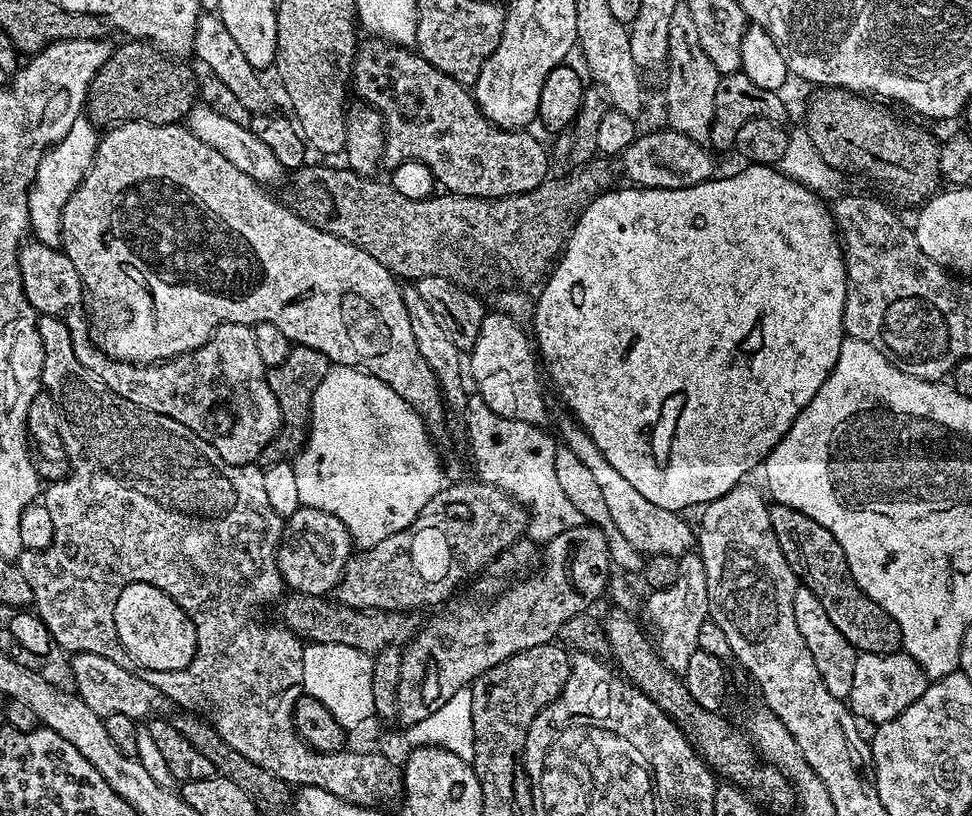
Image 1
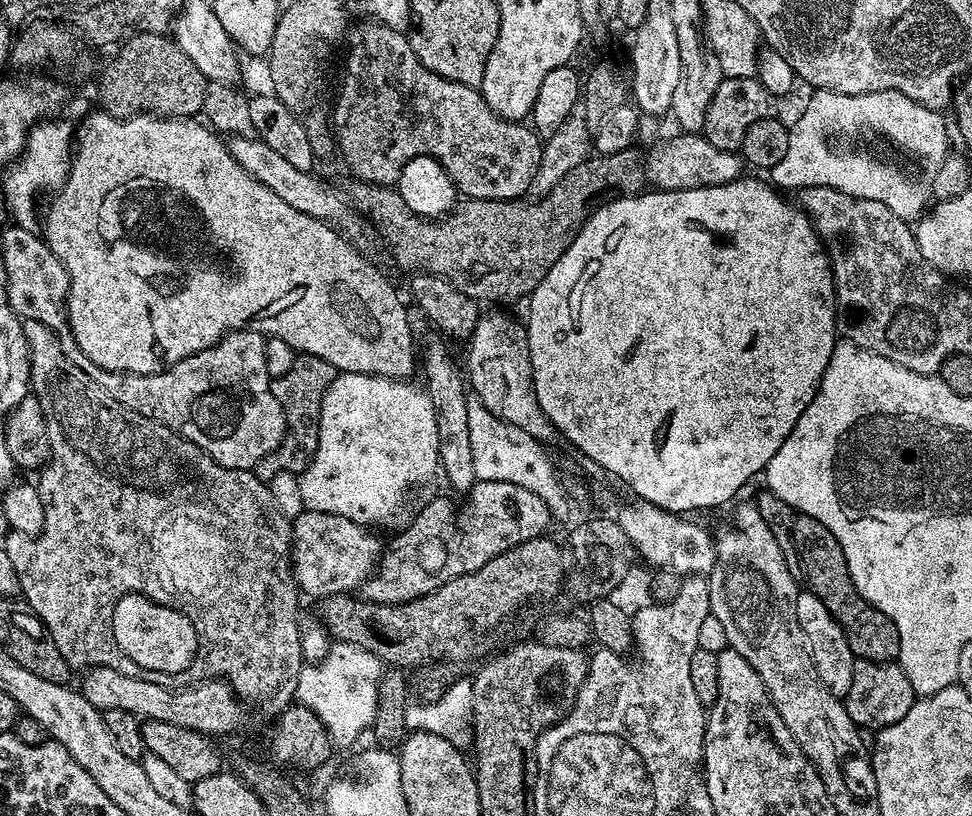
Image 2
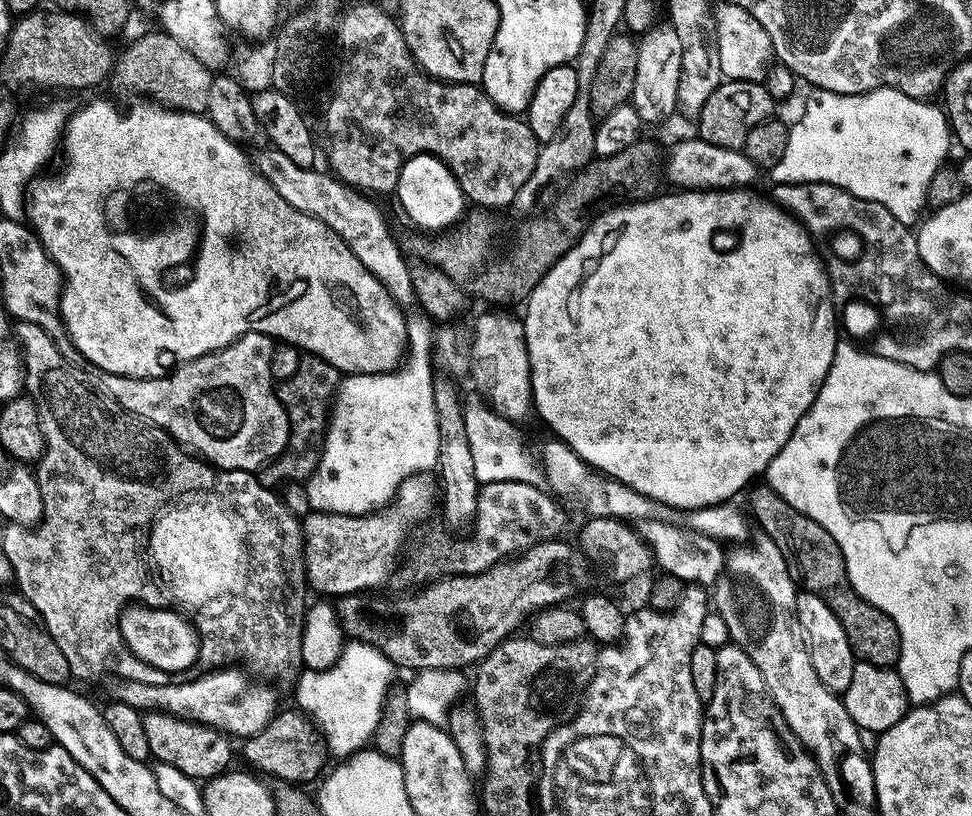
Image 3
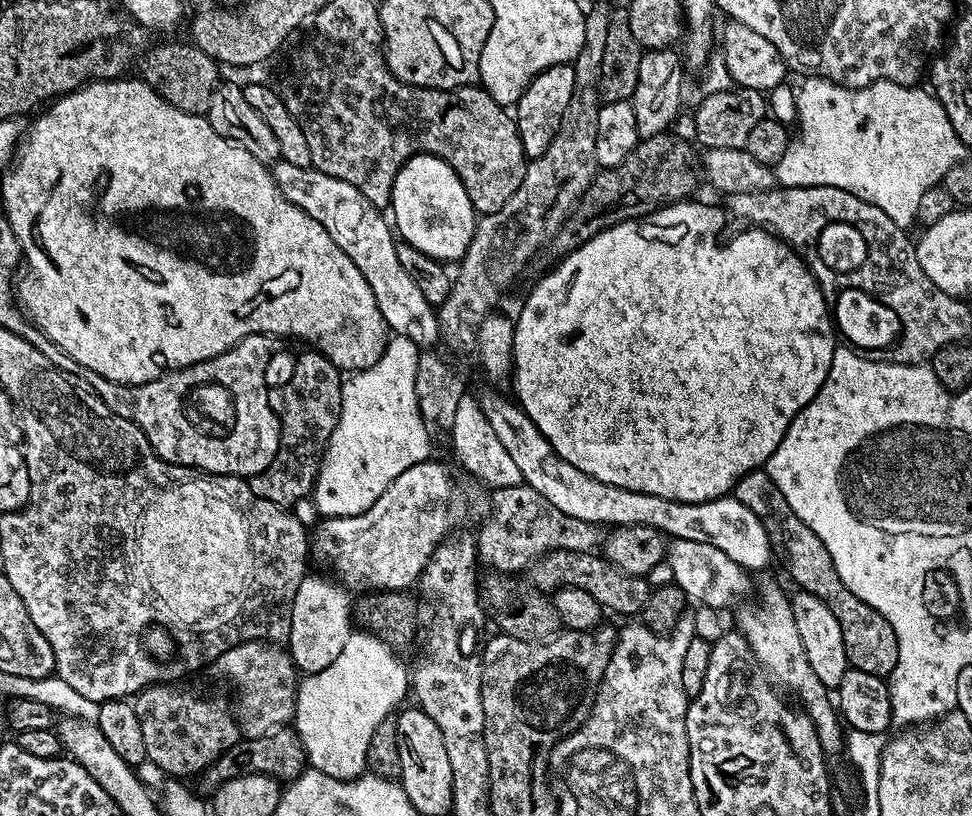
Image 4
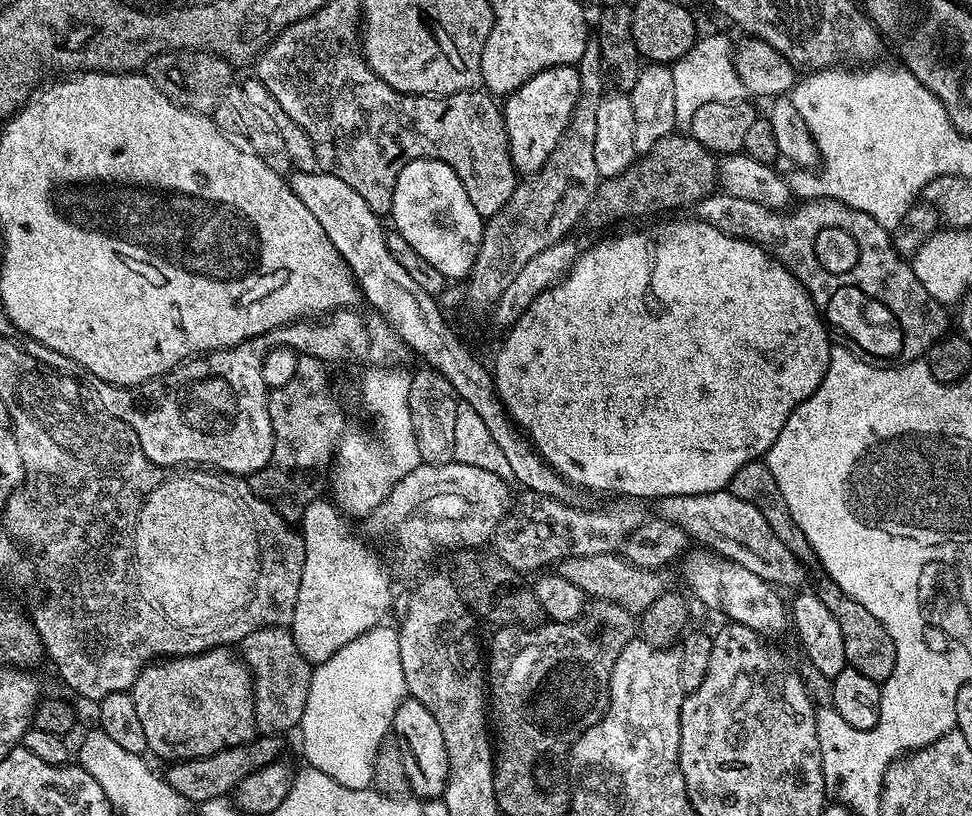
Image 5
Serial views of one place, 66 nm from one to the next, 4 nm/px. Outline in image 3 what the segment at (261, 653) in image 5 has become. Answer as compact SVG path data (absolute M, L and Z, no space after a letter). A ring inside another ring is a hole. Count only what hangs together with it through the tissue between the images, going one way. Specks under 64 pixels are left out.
M225 666L204 670L193 680L177 679L166 686L150 686L150 682L120 682L115 685L115 699L126 706L134 706L141 713L157 710L197 720L211 728L217 728L229 737L247 738L258 734L276 717L276 692L260 680L251 680L240 666Z

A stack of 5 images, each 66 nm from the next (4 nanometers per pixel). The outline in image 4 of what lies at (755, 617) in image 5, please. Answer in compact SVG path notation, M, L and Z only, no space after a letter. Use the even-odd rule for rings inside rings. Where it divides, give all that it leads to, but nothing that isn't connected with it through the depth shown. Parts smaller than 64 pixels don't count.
M690 539L672 540L666 553L666 564L670 566L673 583L679 585L691 601L702 602L710 608L733 607L737 600L745 599L752 590L751 576L732 558L727 557L718 547L706 542L693 542Z

